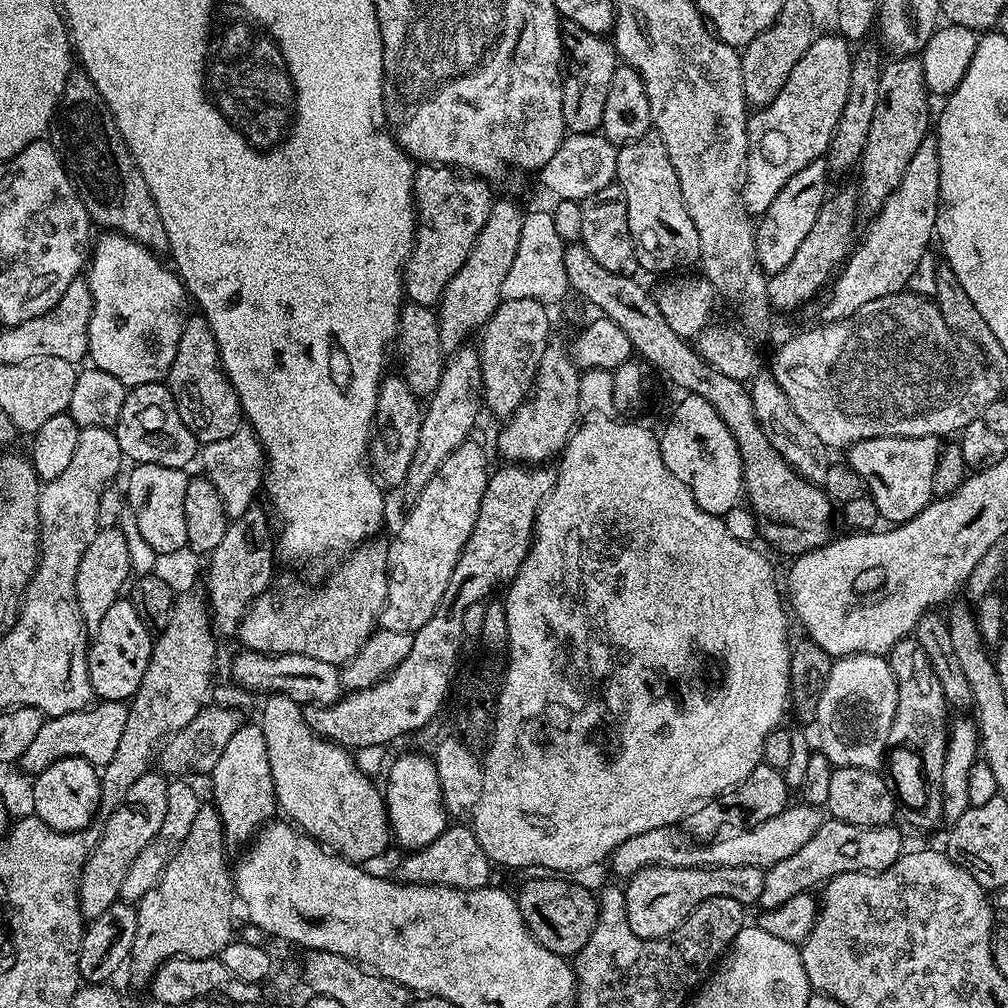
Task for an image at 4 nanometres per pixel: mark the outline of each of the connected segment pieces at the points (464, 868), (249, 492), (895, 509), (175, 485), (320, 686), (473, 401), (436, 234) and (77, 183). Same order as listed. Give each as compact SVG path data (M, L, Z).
M453 823L444 829L430 846L411 851L400 864L399 879L405 884L445 884L451 888L489 887L494 865L482 850L478 838L471 827Z
M241 426L237 428L235 434L225 440L218 442L210 442L203 445L202 451L198 456L199 463L204 463L203 475L210 481L216 490L218 496L222 498L224 503L224 512L229 518L235 518L246 514L246 510L253 507L256 496L256 491L259 493L262 488L262 483L266 475L266 453L263 445L260 444L259 437L251 427Z
M883 436L854 442L846 449L846 463L858 474L861 485L876 503L876 512L892 520L893 525L905 524L931 504L934 470L942 451L942 444L934 436Z
M137 464L131 470L133 472L128 476L126 487L126 504L137 518L142 538L160 554L168 554L187 545L186 486L190 479L189 473L183 468L157 464Z
M253 650L241 651L242 654L232 664L231 679L249 693L279 694L290 698L296 704L332 704L342 695L340 687L340 668L330 662L322 662L307 654L278 653L268 655Z
M461 346L444 361L442 378L438 382L424 408L424 421L418 438L418 450L414 450L414 462L410 462L410 470L402 485L405 492L405 505L411 506L430 486L430 478L438 474L438 466L458 450L458 446L469 443L472 427L482 413L484 383L482 382L482 366L480 353L475 347Z
M421 163L416 169L412 198L416 202L416 243L412 245L412 253L404 264L404 295L413 304L421 304L427 308L439 305L446 286L458 270L462 270L462 262L470 254L482 226L490 218L490 210L494 203L493 185L487 179L475 174L465 174L446 164Z
M83 70L73 71L68 77L60 95L50 136L93 225L109 232L121 232L153 252L163 253L167 249L168 239L158 206L154 206L154 198L130 150L124 145L102 94L98 94L94 82L90 82Z

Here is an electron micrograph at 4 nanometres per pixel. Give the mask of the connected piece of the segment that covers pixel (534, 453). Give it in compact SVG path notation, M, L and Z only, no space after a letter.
M549 342L542 354L542 362L536 371L536 382L528 399L522 402L522 406L518 406L518 410L513 416L507 417L503 421L504 429L496 436L496 448L505 456L505 461L525 466L540 466L551 461L548 460L551 456L556 458L563 453L564 447L568 444L568 440L577 427L576 415L581 415L582 412L580 406L581 375L581 369L572 359L571 351L565 345L563 348L556 342Z

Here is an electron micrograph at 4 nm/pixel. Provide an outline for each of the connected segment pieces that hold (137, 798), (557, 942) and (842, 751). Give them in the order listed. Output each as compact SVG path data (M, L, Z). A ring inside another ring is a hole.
M149 770L142 778L130 786L124 803L107 813L108 821L102 824L100 841L92 849L88 861L80 875L80 912L85 921L110 910L112 904L120 900L122 882L126 882L126 870L146 850L146 846L162 830L162 818L166 818L166 794L169 781L159 771ZM164 779L164 780L163 780Z
M562 876L545 877L528 881L517 893L517 904L523 920L546 949L565 958L575 956L589 940L596 925L599 899L575 880Z
M841 656L826 678L814 728L820 731L819 751L834 766L879 769L886 760L888 735L894 722L898 686L884 656Z

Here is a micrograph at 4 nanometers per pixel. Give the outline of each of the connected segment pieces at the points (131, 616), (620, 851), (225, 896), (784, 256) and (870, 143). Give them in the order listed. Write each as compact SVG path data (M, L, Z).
M121 598L106 610L106 618L91 637L88 650L88 673L92 691L101 701L131 701L146 674L146 666L152 657L153 633L138 614L131 599Z
M803 802L795 804L784 808L782 814L774 814L774 818L766 818L766 822L762 822L758 826L733 831L736 832L733 836L721 835L711 842L697 842L676 826L646 830L646 834L638 834L634 838L622 842L622 846L618 846L612 851L611 871L615 875L617 872L621 878L627 878L633 876L638 870L648 867L649 864L674 866L675 868L754 866L767 870L778 862L782 862L782 858L790 858L790 854L795 854L801 846L806 846L806 842L810 842L810 838L814 838L814 834L826 819L825 813L817 805Z
M201 803L190 826L190 834L186 834L179 850L168 859L164 876L138 902L136 933L130 957L134 983L147 985L163 963L176 957L219 957L223 948L234 940L234 880L224 852L222 818L211 803Z
M818 159L802 166L802 170L798 170L798 174L794 174L794 178L786 182L786 186L775 189L773 196L776 197L769 202L764 217L761 220L759 217L756 224L756 257L765 273L782 270L786 262L794 258L798 246L802 246L802 238L810 234L814 218L818 218L818 210L822 210L824 201L830 195L828 174L830 175L829 165L823 159Z
M919 55L898 56L883 65L873 122L858 163L858 204L863 211L865 208L868 214L879 212L890 194L894 194L898 182L902 182L906 166L910 166L910 158L914 158L918 146L930 134L928 100L930 101L930 93L924 81Z

